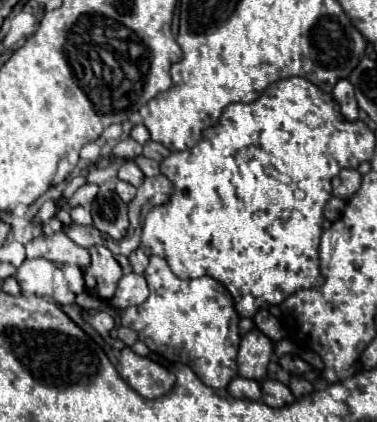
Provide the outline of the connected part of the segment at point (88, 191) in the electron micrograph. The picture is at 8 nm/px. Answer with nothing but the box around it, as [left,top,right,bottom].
[68,183,98,209]

